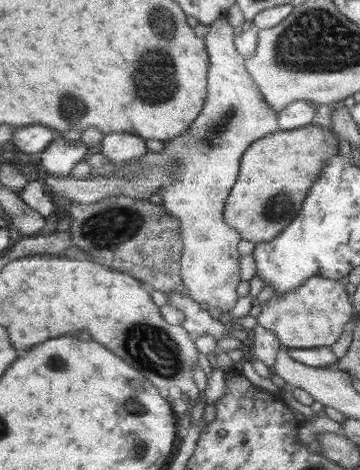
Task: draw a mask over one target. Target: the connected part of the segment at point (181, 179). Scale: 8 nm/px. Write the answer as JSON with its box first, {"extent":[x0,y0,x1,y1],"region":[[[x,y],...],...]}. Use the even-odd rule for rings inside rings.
{"extent":[98,18,277,313],"region":[[[227,18],[214,20],[203,41],[209,55],[207,97],[199,115],[186,132],[165,143],[159,153],[146,152],[140,159],[124,165],[110,165],[98,174],[134,179],[138,173],[153,167],[174,169],[172,184],[160,188],[156,194],[163,199],[164,207],[176,218],[181,237],[180,277],[187,296],[197,304],[218,307],[221,313],[230,311],[236,301],[238,285],[238,232],[223,220],[223,207],[234,186],[240,158],[252,142],[277,131],[277,114],[261,97],[259,89],[248,75],[243,57],[235,49],[235,31]]]}

